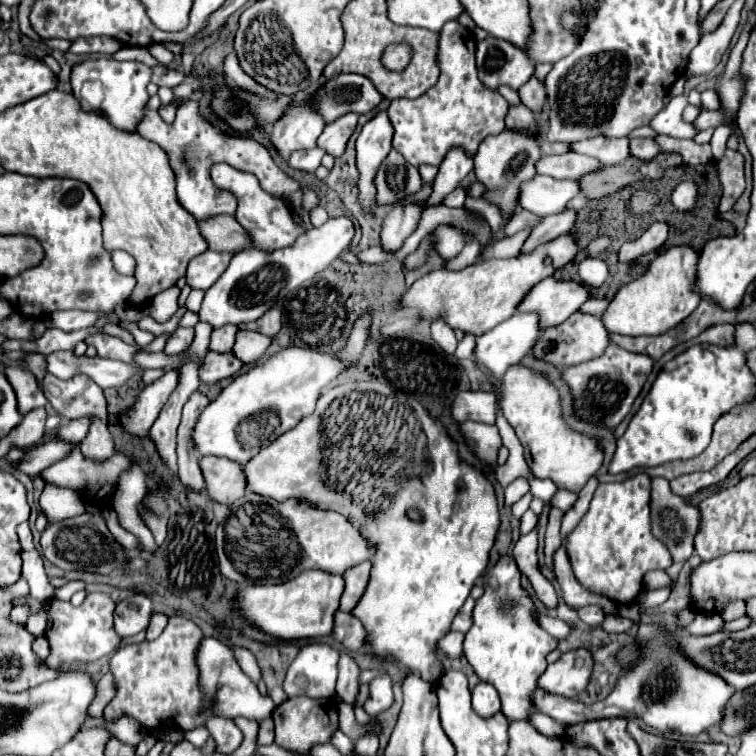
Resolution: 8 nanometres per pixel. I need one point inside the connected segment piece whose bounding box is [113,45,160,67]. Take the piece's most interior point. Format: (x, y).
(128, 53)

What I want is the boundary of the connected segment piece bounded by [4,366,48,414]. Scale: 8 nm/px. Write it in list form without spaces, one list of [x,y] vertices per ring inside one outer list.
[[[8,366],[8,368],[4,368],[4,374],[16,392],[18,410],[22,414],[26,414],[38,406],[46,406],[48,400],[44,398],[34,374],[26,366]]]

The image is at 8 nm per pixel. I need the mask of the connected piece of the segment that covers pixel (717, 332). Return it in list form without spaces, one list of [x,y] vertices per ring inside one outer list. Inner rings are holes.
[[[716,324],[716,326],[706,328],[698,338],[692,340],[692,344],[694,342],[708,342],[708,344],[728,348],[734,342],[734,330],[736,330],[734,324]]]

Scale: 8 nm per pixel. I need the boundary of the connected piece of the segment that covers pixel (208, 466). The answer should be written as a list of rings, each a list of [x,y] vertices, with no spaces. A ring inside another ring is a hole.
[[[202,456],[200,470],[206,480],[206,492],[214,502],[230,506],[246,494],[246,480],[240,464],[228,458]]]

